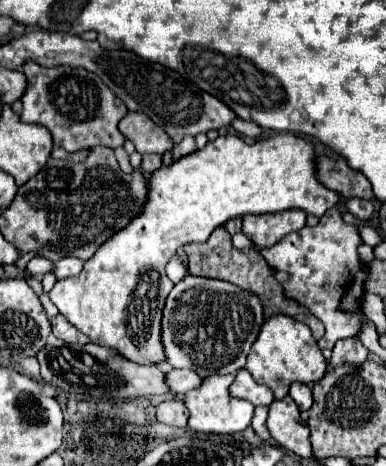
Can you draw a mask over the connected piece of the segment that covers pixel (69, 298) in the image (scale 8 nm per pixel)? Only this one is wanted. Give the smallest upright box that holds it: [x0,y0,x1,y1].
[49,133,341,365]

